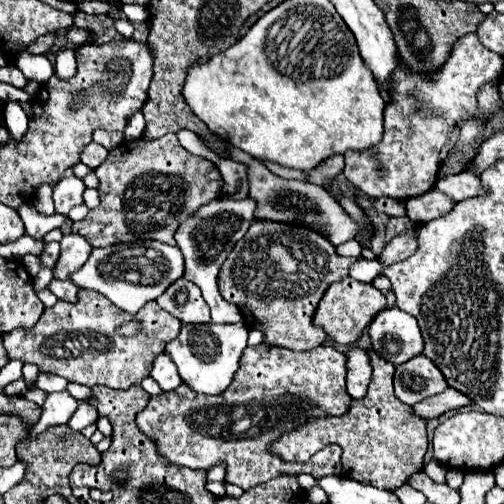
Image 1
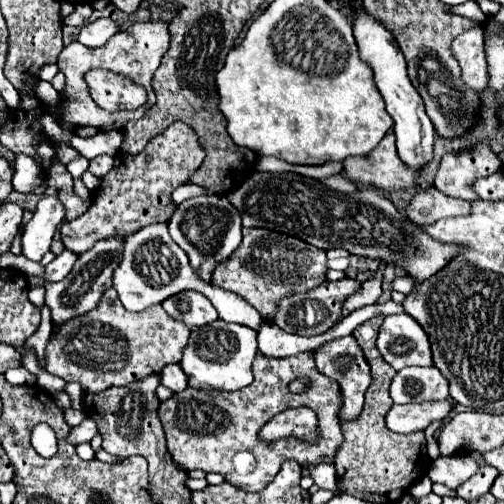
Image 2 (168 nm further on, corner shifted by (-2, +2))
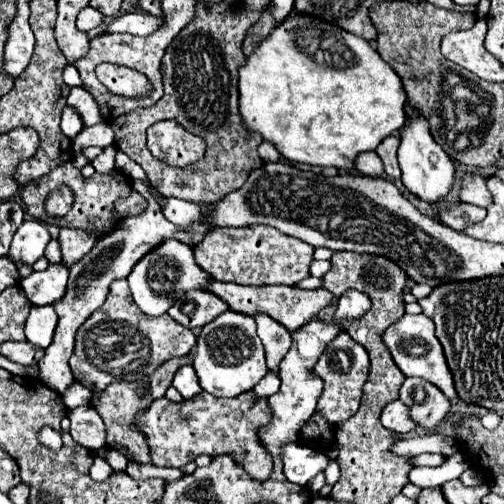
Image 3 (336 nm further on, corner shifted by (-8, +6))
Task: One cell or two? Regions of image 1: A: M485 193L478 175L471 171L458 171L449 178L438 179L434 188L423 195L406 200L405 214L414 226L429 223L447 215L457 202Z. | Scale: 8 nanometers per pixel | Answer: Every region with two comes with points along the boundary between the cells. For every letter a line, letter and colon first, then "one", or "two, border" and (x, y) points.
A: two, border (434, 186), (448, 194), (456, 202)

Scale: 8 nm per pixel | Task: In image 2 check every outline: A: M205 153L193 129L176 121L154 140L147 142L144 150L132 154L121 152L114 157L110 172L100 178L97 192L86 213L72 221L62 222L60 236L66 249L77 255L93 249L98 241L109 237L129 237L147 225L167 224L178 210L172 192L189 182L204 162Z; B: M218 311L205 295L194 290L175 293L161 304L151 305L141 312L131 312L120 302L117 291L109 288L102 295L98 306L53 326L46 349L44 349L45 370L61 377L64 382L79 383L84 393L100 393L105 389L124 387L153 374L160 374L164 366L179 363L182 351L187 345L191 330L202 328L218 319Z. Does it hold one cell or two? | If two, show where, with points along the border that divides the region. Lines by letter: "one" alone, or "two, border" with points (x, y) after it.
A: one
B: two, border (161, 304), (173, 318), (181, 320), (190, 330)

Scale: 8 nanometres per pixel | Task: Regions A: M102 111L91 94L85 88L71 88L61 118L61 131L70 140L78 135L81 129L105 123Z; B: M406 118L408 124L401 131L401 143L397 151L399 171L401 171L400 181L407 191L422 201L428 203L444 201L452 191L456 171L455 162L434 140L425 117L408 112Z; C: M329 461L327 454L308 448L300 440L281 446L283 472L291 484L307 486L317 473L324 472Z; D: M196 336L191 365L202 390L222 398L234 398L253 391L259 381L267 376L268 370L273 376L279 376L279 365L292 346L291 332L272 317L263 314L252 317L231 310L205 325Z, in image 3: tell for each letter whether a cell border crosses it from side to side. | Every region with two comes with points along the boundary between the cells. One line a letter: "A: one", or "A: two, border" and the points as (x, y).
A: two, border (67, 103), (79, 116), (83, 127)
B: one
C: one
D: two, border (254, 317), (257, 336), (262, 341), (264, 360), (269, 369)

